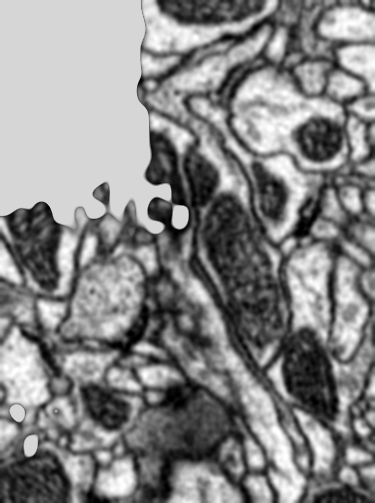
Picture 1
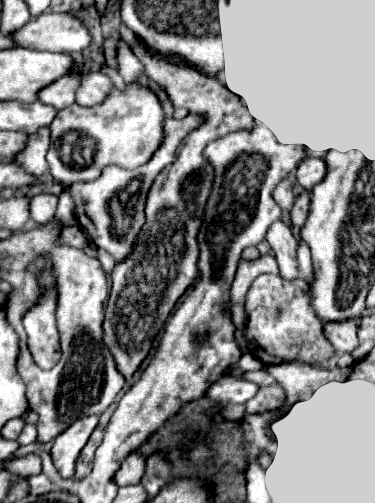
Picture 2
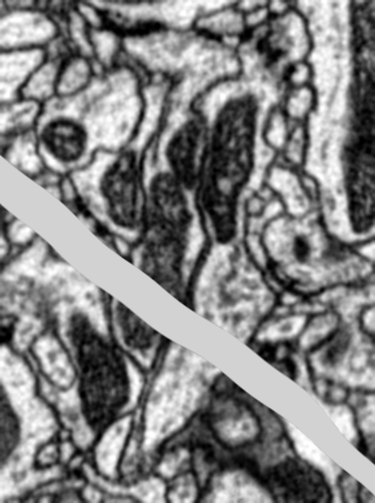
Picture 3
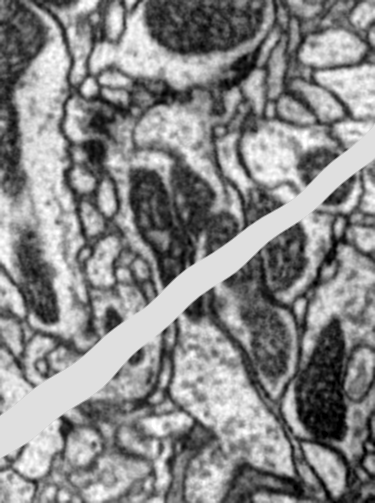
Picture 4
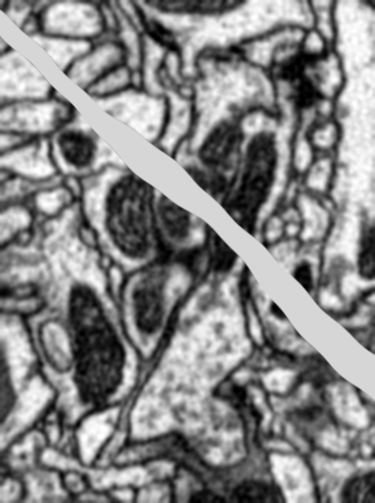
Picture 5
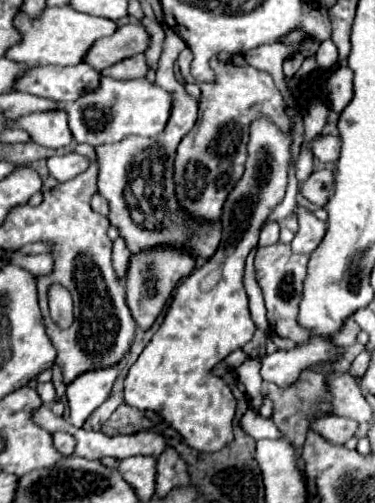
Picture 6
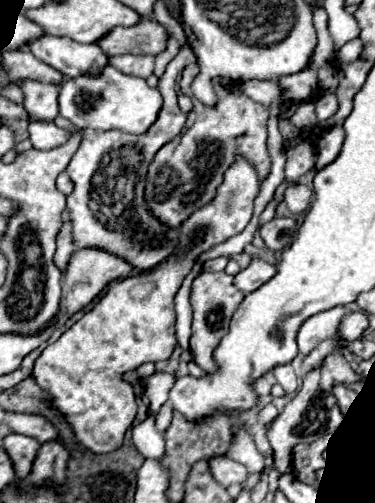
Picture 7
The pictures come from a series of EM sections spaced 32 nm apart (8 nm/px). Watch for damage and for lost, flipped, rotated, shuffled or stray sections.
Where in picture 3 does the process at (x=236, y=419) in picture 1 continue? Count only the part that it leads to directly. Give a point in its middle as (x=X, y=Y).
(x=176, y=461)

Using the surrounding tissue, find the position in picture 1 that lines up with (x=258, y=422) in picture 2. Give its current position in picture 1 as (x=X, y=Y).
(x=129, y=406)

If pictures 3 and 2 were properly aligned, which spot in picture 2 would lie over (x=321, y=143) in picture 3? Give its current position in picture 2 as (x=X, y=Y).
(x=324, y=215)

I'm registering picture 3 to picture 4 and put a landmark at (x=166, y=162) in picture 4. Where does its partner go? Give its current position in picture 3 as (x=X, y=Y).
(x=213, y=101)

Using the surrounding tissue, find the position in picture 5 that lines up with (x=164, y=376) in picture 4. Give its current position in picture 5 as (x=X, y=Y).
(x=256, y=330)

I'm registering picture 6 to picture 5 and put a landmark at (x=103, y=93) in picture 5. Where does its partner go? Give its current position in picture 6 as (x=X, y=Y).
(x=117, y=75)

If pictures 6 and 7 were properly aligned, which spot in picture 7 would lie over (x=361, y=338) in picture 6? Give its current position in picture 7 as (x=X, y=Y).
(x=273, y=390)

